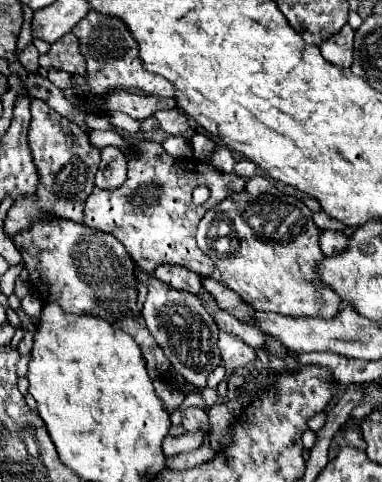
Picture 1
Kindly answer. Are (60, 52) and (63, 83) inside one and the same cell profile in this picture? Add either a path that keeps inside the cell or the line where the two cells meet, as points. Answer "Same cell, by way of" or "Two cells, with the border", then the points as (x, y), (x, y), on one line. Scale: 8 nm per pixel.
Two cells, with the border (48, 70), (51, 67), (54, 67), (55, 69), (63, 70), (64, 72), (68, 72), (72, 75)

